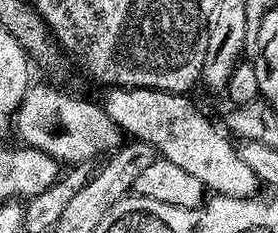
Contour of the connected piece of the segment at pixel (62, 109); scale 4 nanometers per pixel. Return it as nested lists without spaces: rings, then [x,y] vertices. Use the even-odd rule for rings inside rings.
[[[33,85],[16,115],[16,126],[20,128],[20,134],[27,147],[43,151],[58,161],[59,164],[90,164],[93,158],[101,159],[117,150],[124,142],[124,134],[118,125],[108,116],[108,112],[97,101],[88,102],[84,98],[73,98],[62,90],[56,90],[52,86]]]

